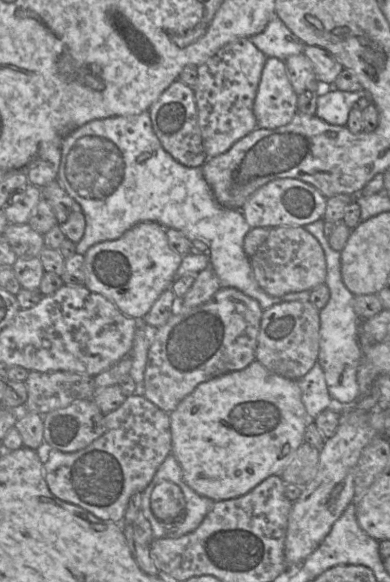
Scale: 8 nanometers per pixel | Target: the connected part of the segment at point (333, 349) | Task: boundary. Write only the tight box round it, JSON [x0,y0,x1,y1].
[304,219,363,413]

